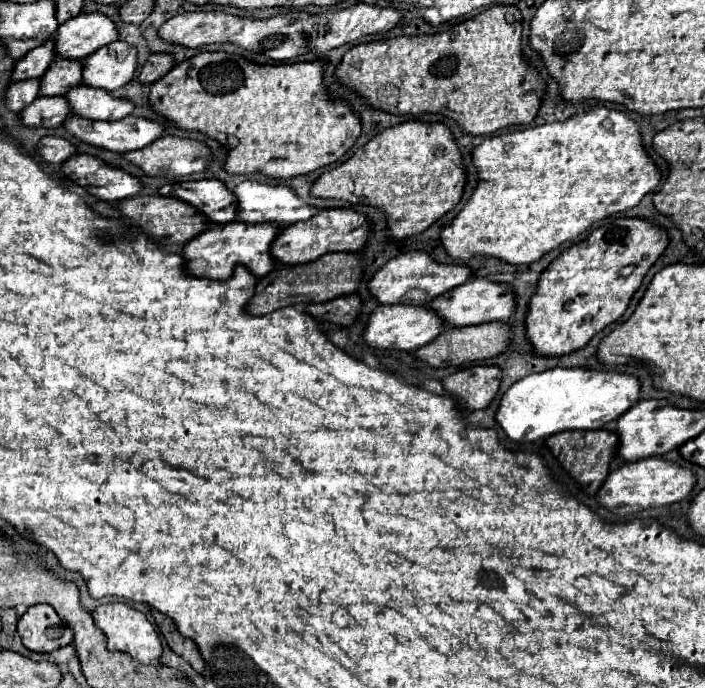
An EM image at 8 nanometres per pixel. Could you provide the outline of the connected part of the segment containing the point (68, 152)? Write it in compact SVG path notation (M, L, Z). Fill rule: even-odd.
M42 137L36 151L46 163L64 163L68 157L74 155L76 149L62 137Z

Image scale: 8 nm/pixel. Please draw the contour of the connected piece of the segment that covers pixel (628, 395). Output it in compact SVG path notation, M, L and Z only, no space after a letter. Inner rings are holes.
M556 367L526 375L524 379L516 381L502 395L494 419L510 441L534 443L542 437L550 437L562 431L602 429L626 413L638 401L638 393L640 381L634 375Z

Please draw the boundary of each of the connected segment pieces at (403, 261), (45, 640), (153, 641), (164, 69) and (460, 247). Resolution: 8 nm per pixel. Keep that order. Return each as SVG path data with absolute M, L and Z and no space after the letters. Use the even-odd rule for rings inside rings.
M408 251L402 253L394 259L390 259L388 263L384 263L368 281L368 291L372 293L372 297L382 303L382 305L426 305L432 299L440 297L442 293L458 287L460 283L470 279L470 269L462 267L462 265L438 265L436 261L432 261L432 257L424 251ZM414 293L422 293L422 297L418 299Z
M32 605L18 621L18 633L24 647L38 653L50 653L72 643L72 629L58 617L52 605Z
M104 603L104 605L98 605L96 611L92 613L94 617L94 623L98 629L102 629L102 633L106 635L106 647L110 651L122 651L122 653L128 653L132 655L134 659L138 659L140 663L144 665L150 665L150 663L156 663L162 655L162 641L160 641L160 635L156 631L156 627L146 619L144 613L132 609L130 605L126 603Z
M164 53L150 55L148 61L144 63L140 75L138 75L138 81L142 85L150 85L150 83L158 81L160 77L164 77L172 67L174 67L174 61L172 61L170 55L164 55Z
M602 105L564 123L526 127L490 137L472 151L472 163L478 171L478 185L464 209L440 235L446 253L462 261L482 255L512 265L530 265L564 241L576 239L592 223L636 207L660 183L660 173L642 147L638 125L622 111L610 111Z

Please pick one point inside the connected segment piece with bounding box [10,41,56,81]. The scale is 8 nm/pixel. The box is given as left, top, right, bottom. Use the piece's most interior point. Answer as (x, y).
(32, 66)

